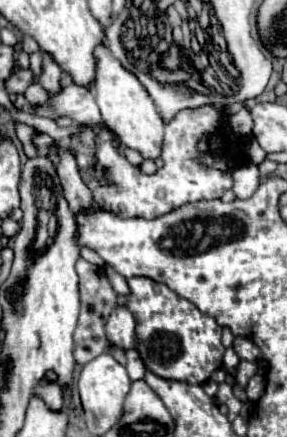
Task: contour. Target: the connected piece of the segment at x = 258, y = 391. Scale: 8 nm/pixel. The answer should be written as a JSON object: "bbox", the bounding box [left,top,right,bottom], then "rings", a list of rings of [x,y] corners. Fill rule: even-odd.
{"bbox":[246,376,264,402],"rings":[[[254,376],[250,378],[250,382],[248,382],[248,386],[246,386],[246,396],[248,396],[248,400],[250,402],[256,402],[260,396],[262,396],[262,392],[264,392],[264,382],[254,382]]]}

